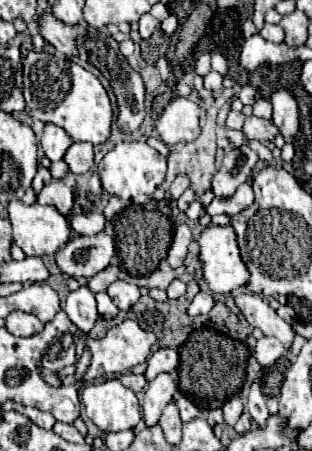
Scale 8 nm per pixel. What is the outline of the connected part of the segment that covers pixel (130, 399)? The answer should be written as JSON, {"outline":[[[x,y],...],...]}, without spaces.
{"outline":[[[119,379],[87,383],[81,397],[87,417],[105,433],[133,429],[141,421],[141,405],[137,395]]]}

